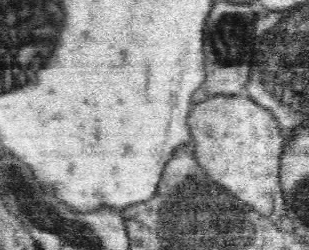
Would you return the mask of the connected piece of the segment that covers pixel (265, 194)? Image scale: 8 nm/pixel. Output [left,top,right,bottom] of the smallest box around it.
[188,94,285,217]

